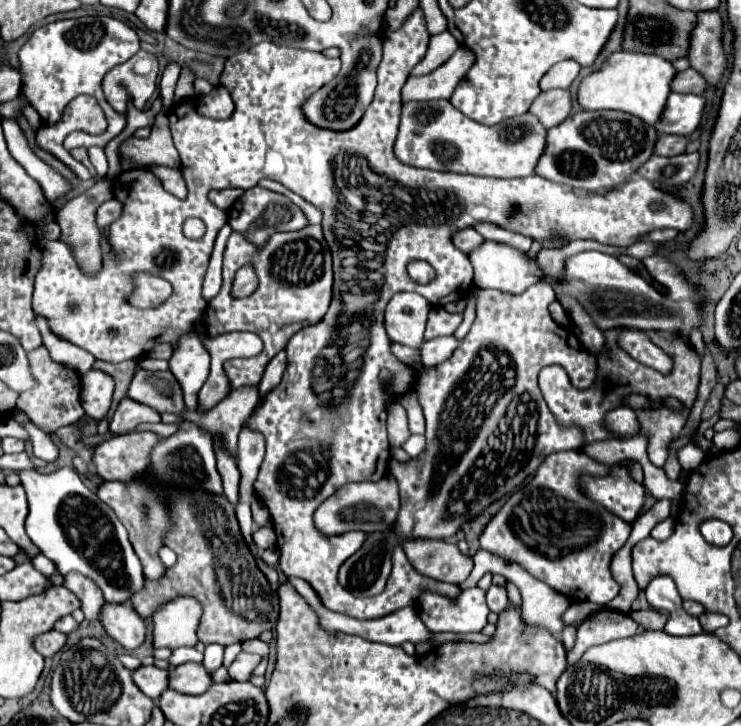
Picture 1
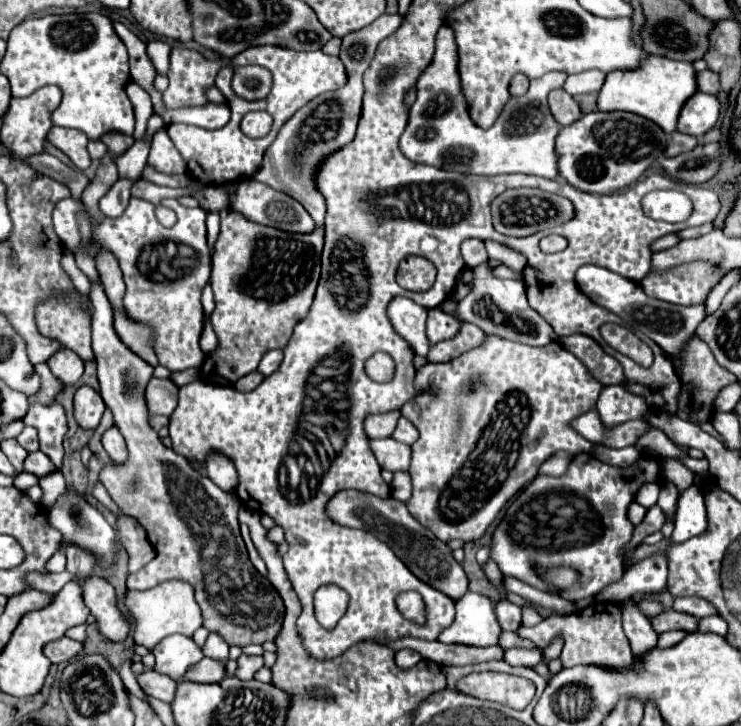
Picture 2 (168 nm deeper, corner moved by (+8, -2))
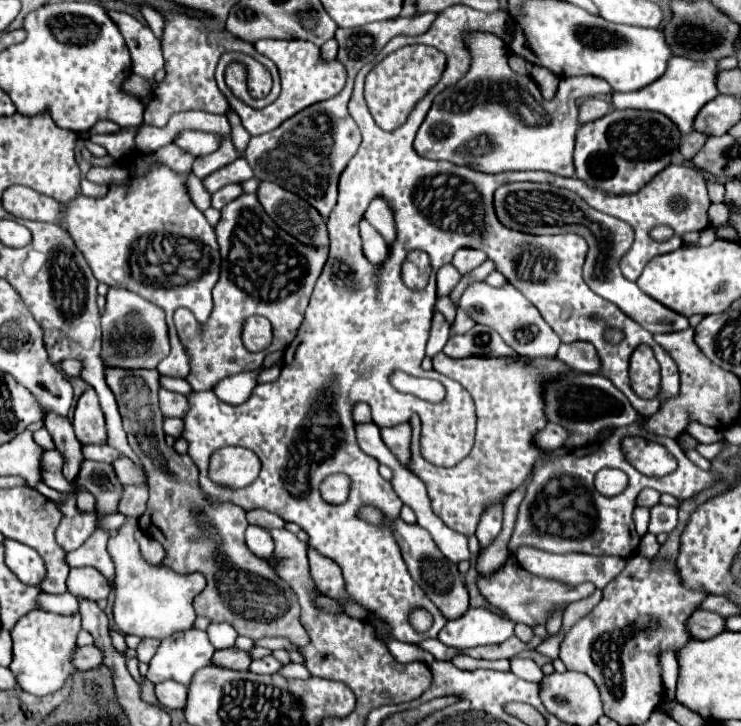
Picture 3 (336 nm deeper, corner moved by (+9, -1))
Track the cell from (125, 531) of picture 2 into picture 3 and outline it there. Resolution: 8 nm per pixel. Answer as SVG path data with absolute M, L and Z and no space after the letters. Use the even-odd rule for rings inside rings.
M141 530L135 532L135 538L137 538L139 546L141 546L141 552L143 552L145 560L149 560L151 564L161 564L161 560L165 558L163 546L157 540L149 540Z

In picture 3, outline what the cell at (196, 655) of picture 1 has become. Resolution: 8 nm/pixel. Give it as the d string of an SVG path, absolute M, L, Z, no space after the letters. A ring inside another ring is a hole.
M197 628L167 636L149 662L147 680L153 684L175 680L189 686L193 674L211 662L215 648L207 634Z

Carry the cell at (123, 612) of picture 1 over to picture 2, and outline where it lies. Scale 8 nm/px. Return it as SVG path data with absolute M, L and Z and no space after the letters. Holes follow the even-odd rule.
M98 575L90 577L90 581L80 581L80 585L82 585L84 603L94 615L98 631L108 641L114 641L114 643L124 641L130 635L132 627L126 615L118 609L116 591L112 589L112 585Z

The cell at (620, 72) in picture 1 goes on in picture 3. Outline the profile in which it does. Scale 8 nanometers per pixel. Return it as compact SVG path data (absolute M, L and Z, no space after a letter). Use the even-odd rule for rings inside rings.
M675 56L669 62L669 72L665 72L665 76L661 80L655 80L649 88L641 88L641 92L627 92L627 94L613 92L611 102L615 108L637 108L637 110L663 112L677 124L677 128L681 128L683 134L689 134L689 132L693 132L693 120L695 120L697 112L719 94L717 74L719 74L717 60L697 62L697 60Z

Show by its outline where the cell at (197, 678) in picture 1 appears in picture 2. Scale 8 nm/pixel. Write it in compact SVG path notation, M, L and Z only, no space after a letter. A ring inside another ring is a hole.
M204 657L202 661L198 661L196 665L192 665L186 673L184 673L184 681L194 681L194 683L218 683L222 677L226 677L224 673L224 661L214 661Z

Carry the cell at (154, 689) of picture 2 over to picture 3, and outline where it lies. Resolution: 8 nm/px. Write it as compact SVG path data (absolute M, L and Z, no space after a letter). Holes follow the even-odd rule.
M173 680L157 684L155 694L157 694L157 700L161 702L161 706L165 706L165 708L183 710L187 704L187 688L183 684L173 682Z

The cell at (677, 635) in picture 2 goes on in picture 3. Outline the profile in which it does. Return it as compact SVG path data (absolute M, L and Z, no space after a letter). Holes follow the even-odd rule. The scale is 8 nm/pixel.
M671 650L661 654L661 668L663 668L665 698L673 700L675 698L675 684L677 684L677 678L679 678L679 664L677 664L677 658Z

